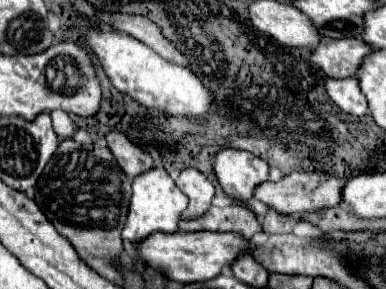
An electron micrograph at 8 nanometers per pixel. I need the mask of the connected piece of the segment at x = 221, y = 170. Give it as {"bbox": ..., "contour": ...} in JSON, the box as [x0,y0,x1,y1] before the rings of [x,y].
{"bbox":[214,149,268,201],"contour":[[[222,149],[214,163],[214,171],[224,193],[238,201],[252,199],[254,189],[268,181],[268,169],[266,161],[238,149]]]}

